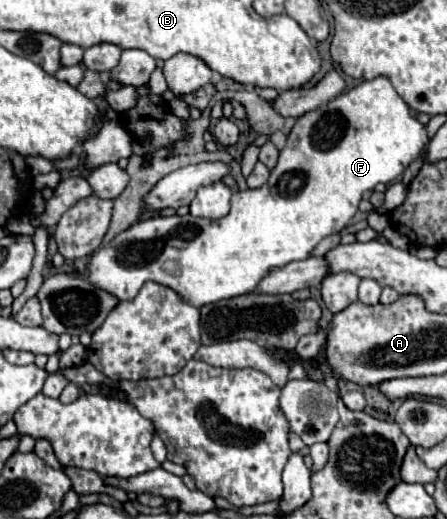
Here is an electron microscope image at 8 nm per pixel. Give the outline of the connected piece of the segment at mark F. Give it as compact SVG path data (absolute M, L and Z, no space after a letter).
M385 75L361 81L347 93L331 99L327 107L319 107L297 119L269 181L261 189L233 193L227 217L215 221L193 215L157 215L143 219L127 231L115 235L115 239L91 255L87 263L87 277L119 301L133 299L145 281L171 287L183 301L195 307L251 293L271 269L285 267L297 259L307 259L321 239L345 229L357 213L361 195L371 191L377 183L387 185L399 179L401 173L423 155L427 145L427 125L415 117L411 107L397 95Z

